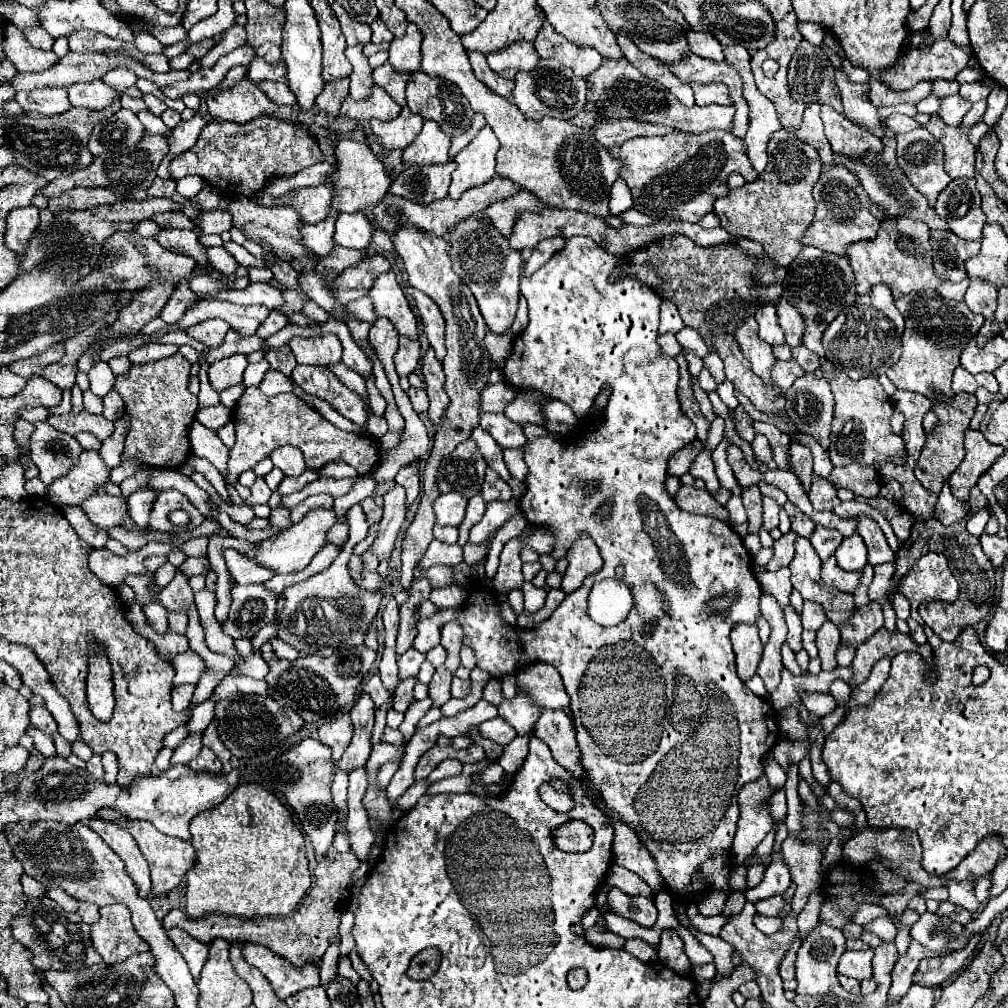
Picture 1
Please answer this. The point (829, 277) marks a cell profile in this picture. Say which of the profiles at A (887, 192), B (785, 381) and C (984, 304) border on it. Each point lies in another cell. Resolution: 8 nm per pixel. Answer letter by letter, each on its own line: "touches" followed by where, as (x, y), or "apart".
A: apart
B: apart
C: apart

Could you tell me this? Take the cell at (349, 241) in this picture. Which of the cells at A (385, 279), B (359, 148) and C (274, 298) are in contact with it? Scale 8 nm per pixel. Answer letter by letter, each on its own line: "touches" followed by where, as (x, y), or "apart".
A: apart
B: touches (352, 212)
C: apart

